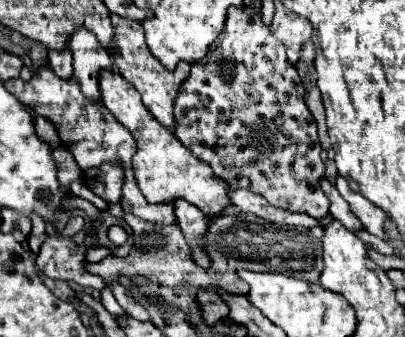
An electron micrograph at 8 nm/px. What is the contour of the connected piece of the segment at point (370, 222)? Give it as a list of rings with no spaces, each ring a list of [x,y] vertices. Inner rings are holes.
[[[338,177],[336,189],[338,189],[340,195],[350,203],[352,213],[358,215],[362,227],[364,227],[368,233],[372,233],[372,235],[376,235],[376,237],[380,237],[380,239],[388,239],[388,235],[386,235],[384,229],[382,229],[382,223],[388,219],[386,213],[380,213],[378,207],[376,207],[374,203],[370,203],[368,199],[364,199],[360,193],[350,191],[350,187],[348,187],[348,183],[346,183],[344,177]]]

